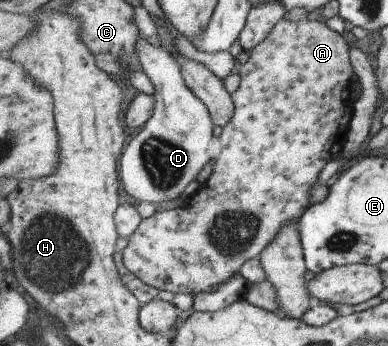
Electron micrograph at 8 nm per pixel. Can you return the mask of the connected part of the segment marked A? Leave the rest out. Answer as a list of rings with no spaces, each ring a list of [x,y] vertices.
[[[282,18],[270,32],[270,35],[259,46],[251,51],[252,57],[245,65],[239,69],[241,76],[240,85],[232,93],[232,99],[236,106],[233,120],[222,129],[219,137],[222,149],[219,156],[215,159],[211,178],[198,192],[192,192],[187,204],[182,207],[161,210],[156,215],[143,219],[139,228],[132,237],[128,239],[128,245],[119,255],[122,268],[138,276],[145,284],[167,290],[173,294],[187,292],[191,295],[198,295],[200,292],[216,289],[220,284],[227,282],[235,273],[242,273],[241,270],[247,261],[252,258],[259,258],[265,247],[277,236],[282,224],[288,220],[301,222],[304,212],[309,208],[309,191],[314,184],[321,183],[320,174],[327,166],[328,162],[333,161],[344,152],[344,146],[348,141],[348,130],[350,120],[354,114],[354,101],[352,99],[352,88],[357,79],[354,66],[350,55],[350,44],[345,40],[344,35],[329,28],[325,22],[319,20],[302,19],[289,21]]]

